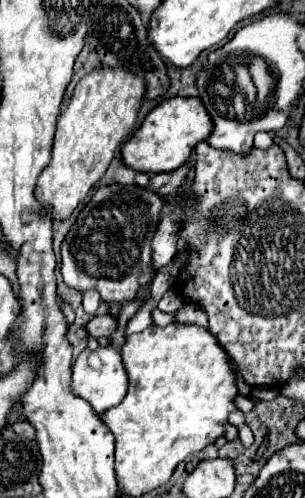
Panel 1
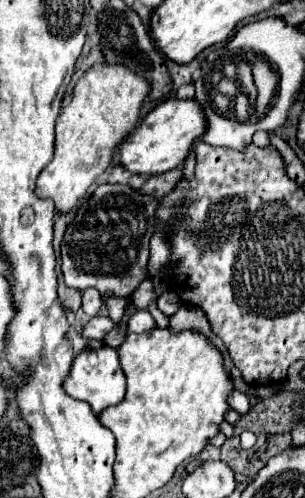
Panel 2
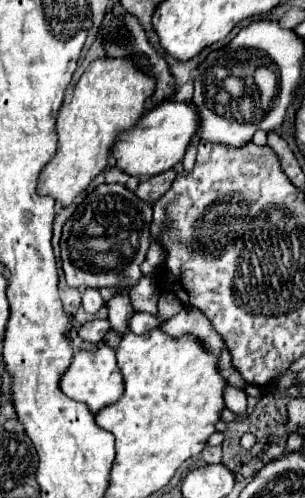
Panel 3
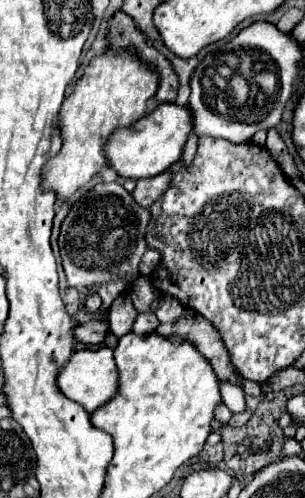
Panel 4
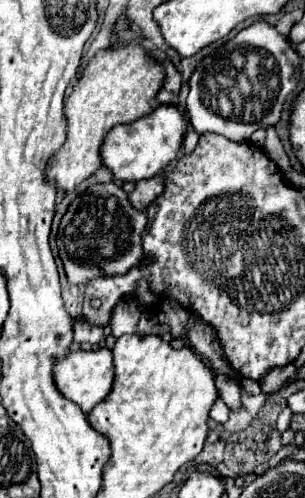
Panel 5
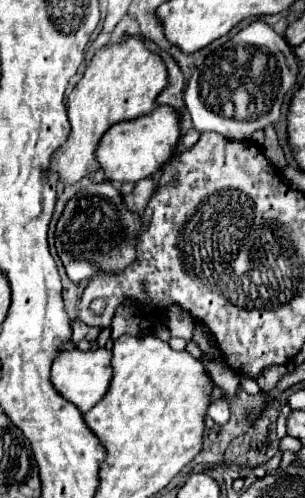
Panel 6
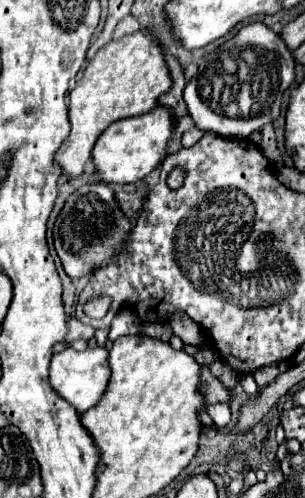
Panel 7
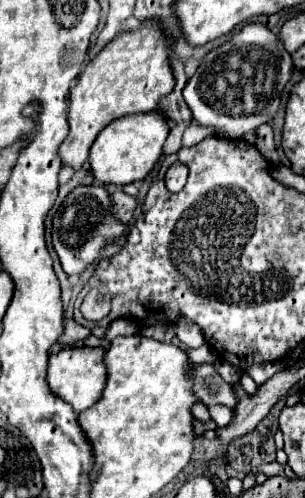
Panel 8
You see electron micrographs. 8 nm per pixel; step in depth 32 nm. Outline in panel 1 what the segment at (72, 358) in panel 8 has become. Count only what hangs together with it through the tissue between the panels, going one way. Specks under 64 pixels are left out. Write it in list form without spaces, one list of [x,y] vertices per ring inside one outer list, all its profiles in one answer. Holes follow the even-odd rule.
[[[98,346],[94,350],[86,348],[84,352],[80,352],[80,356],[74,360],[74,366],[72,366],[70,390],[72,390],[72,394],[90,402],[90,406],[96,414],[106,412],[108,408],[120,404],[128,390],[128,376],[122,366],[120,352],[114,346]]]

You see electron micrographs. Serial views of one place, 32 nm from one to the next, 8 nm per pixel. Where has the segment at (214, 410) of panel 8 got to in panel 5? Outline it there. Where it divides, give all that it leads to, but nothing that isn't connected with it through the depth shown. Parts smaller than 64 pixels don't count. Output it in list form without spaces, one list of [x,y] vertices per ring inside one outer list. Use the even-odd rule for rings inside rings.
[[[219,398],[211,408],[210,417],[217,423],[224,424],[229,419],[229,413],[230,409],[224,401]]]

